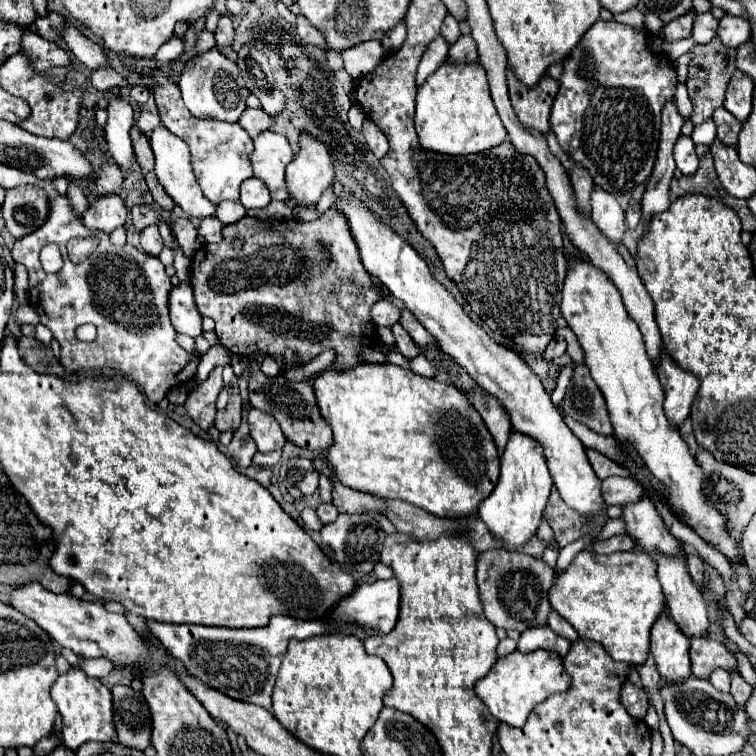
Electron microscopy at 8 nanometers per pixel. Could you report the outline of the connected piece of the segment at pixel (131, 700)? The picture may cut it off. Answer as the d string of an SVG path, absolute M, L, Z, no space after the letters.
M115 685L111 695L117 741L129 749L143 751L151 745L151 715L141 691L127 685Z

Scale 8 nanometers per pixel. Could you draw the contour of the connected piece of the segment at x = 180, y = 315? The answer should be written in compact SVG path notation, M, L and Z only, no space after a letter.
M181 283L173 287L169 313L171 313L171 323L175 325L177 333L185 333L191 337L199 337L203 333L201 329L203 317L197 311L197 305L193 301L193 289L189 283Z

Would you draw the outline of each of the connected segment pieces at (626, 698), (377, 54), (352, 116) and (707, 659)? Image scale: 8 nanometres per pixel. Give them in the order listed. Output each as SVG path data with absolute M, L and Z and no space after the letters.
M629 681L621 689L621 703L627 709L627 713L631 713L631 717L635 717L635 719L643 719L649 709L647 693Z
M363 41L359 45L345 49L341 55L345 61L345 71L353 79L359 79L359 77L371 73L379 65L379 61L383 59L385 53L383 53L383 47L379 41Z
M355 103L355 105L349 109L349 121L351 121L351 125L353 125L355 129L361 129L361 125L363 125L365 119L367 119L367 115L365 115L363 109Z
M699 637L699 641L691 641L691 665L693 675L699 679L709 679L709 675L717 667L729 673L739 671L735 655L723 643L709 637Z

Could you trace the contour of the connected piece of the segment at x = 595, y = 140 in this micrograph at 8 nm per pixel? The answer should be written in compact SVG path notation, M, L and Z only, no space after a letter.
M599 19L595 25L591 25L591 29L585 31L581 41L565 57L563 73L559 77L559 91L551 107L551 129L555 131L559 145L569 153L569 157L573 157L573 161L581 163L589 171L595 185L615 195L631 193L651 175L659 143L661 109L667 99L673 99L677 89L673 63L665 55L661 55L661 59L653 55L647 41L647 31L637 31L613 19Z

